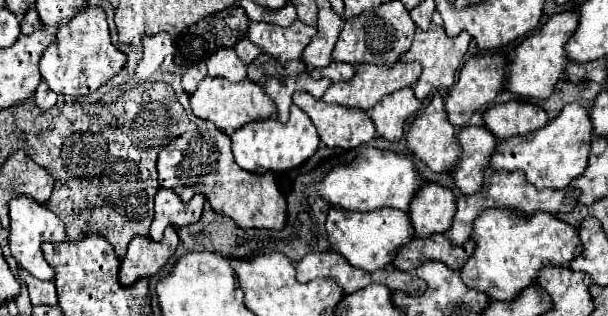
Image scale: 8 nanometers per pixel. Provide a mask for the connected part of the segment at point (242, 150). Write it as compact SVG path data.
M298 106L290 108L290 118L286 124L282 124L278 118L266 118L266 120L254 120L250 124L244 124L242 128L232 132L232 152L236 164L256 174L262 174L266 170L280 172L280 170L296 168L304 160L308 160L318 146L320 146L320 138L316 128L308 118L308 114L304 114L304 110Z

